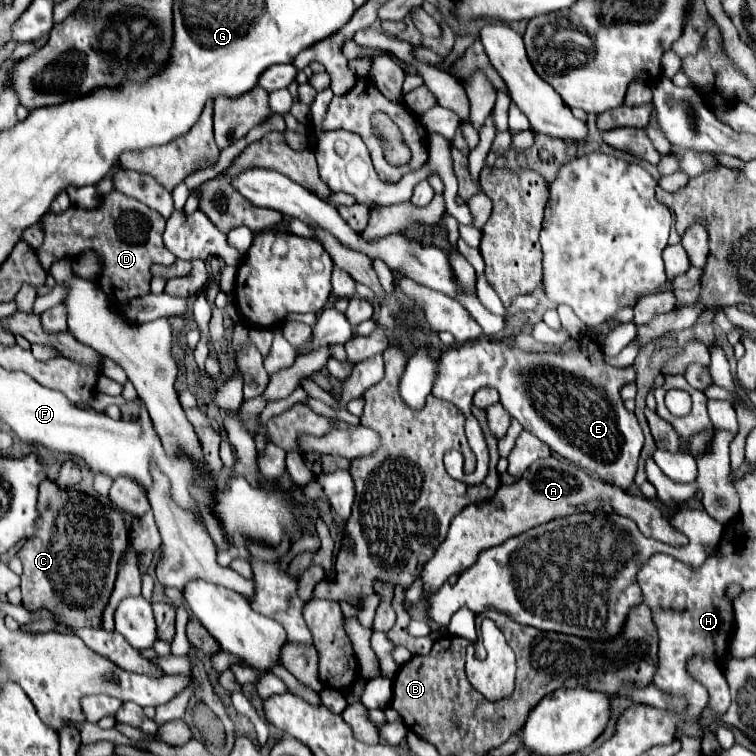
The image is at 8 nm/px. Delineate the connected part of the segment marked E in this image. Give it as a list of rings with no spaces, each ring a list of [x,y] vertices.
[[[583,336],[583,342],[575,350],[569,352],[547,352],[547,354],[529,354],[521,352],[519,348],[511,346],[509,338],[483,338],[483,342],[467,342],[455,348],[449,348],[439,358],[439,376],[433,388],[433,396],[439,396],[447,402],[453,402],[457,408],[461,408],[467,416],[465,432],[469,440],[469,448],[477,458],[477,466],[473,472],[465,472],[465,458],[461,452],[451,450],[445,456],[445,468],[455,480],[463,480],[467,484],[479,484],[483,476],[487,476],[489,470],[489,451],[486,440],[477,419],[471,414],[473,394],[479,388],[495,388],[501,396],[503,406],[509,410],[509,414],[523,426],[523,430],[533,432],[539,440],[543,440],[553,452],[559,456],[575,462],[577,466],[585,468],[585,464],[593,464],[593,474],[617,484],[619,488],[627,490],[633,484],[639,452],[643,448],[643,432],[639,428],[639,422],[633,412],[629,412],[623,406],[621,400],[621,388],[625,384],[635,382],[635,368],[615,368],[605,362],[605,354],[599,342],[593,342],[591,336]]]

